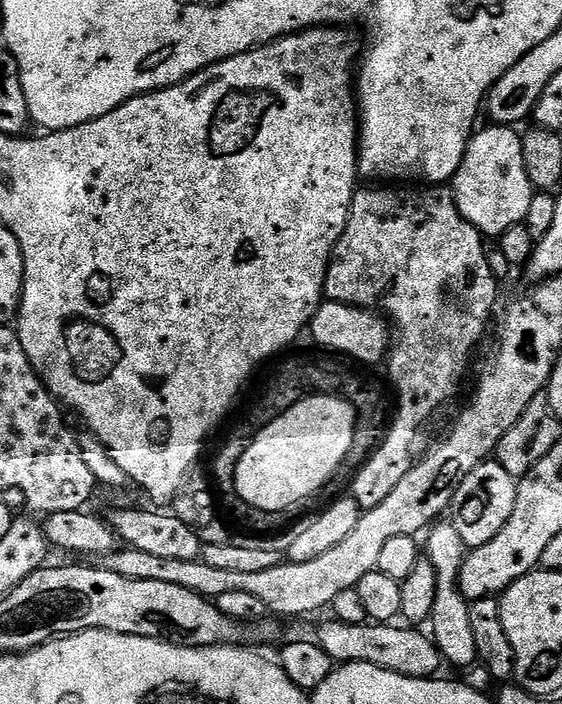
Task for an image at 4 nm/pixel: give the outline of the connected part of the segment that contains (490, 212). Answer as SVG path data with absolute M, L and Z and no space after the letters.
M491 126L469 139L468 149L456 175L450 181L450 191L456 208L485 237L499 234L503 228L512 228L525 219L534 195L534 189L522 158L522 136L512 126Z

